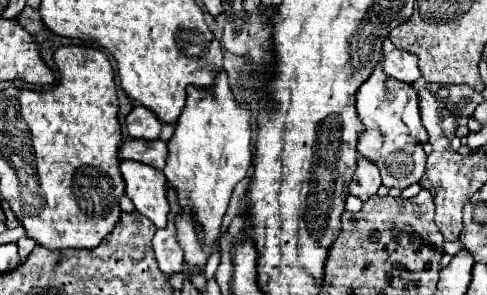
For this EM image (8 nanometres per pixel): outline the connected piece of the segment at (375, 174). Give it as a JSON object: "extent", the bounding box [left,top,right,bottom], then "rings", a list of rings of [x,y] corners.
{"extent":[349,157,381,201],"rings":[[[359,157],[357,171],[353,173],[353,179],[351,179],[351,185],[349,185],[349,193],[357,195],[361,201],[365,201],[371,195],[375,195],[379,187],[381,187],[379,167],[375,163],[371,163],[369,159]]]}

